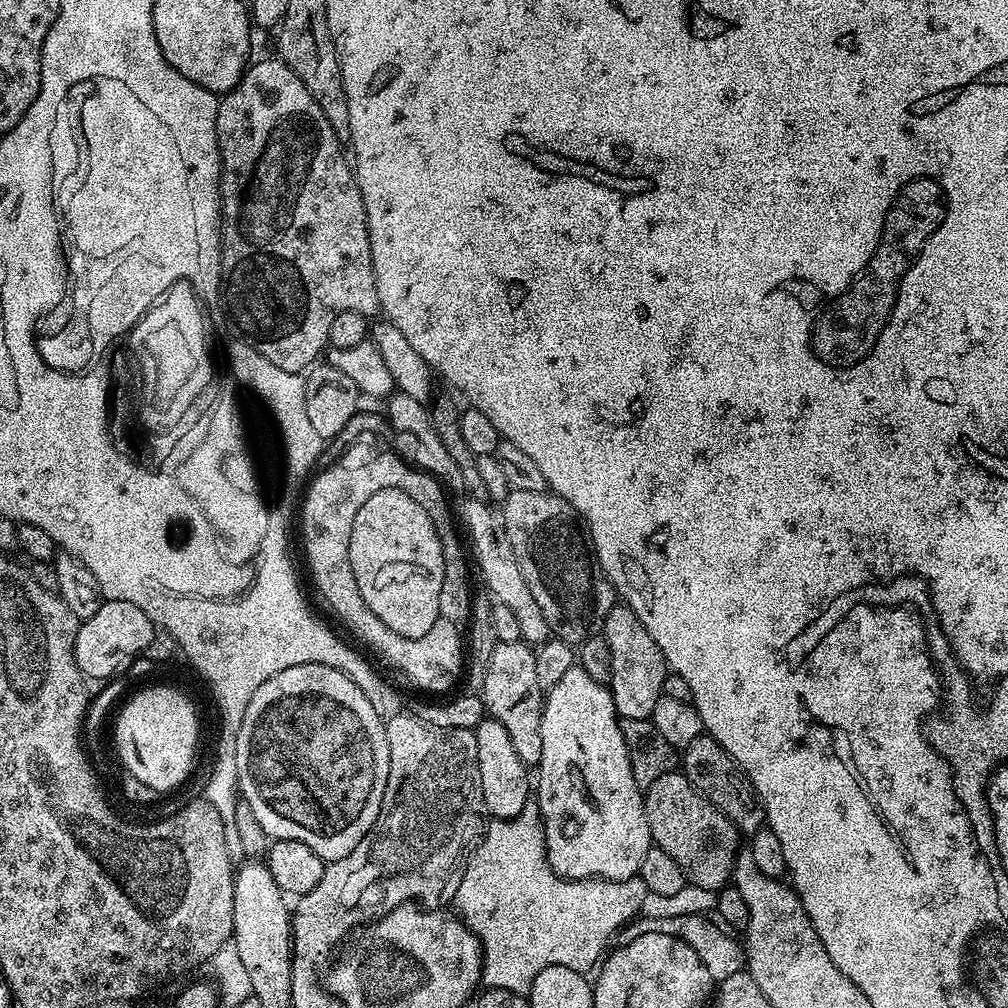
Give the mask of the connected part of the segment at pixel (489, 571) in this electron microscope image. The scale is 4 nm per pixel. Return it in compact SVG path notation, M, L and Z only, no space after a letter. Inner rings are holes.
M465 499L464 520L468 523L468 536L472 539L470 552L476 555L476 568L484 579L483 587L495 603L514 610L514 619L522 629L521 640L526 644L539 646L549 639L550 629L546 622L546 614L542 614L542 606L538 606L534 594L530 594L530 586L526 586L526 578L522 578L522 566L518 566L518 558L514 558L514 550L510 547L510 538L506 538L504 521L499 515L491 512L489 505L474 499Z

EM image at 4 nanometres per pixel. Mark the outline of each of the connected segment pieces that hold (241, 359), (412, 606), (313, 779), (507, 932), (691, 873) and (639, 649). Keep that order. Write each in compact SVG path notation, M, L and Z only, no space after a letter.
M235 338L228 344L228 364L232 372L272 411L271 419L278 431L278 440L284 446L282 452L282 466L287 474L296 478L304 476L316 464L316 459L321 459L325 441L314 434L310 421L306 419L306 402L304 401L304 376L299 372L282 370L282 366L274 366L270 358L266 358L259 350L243 339Z
M384 488L363 502L348 536L350 570L354 572L354 582L358 582L366 606L370 606L394 634L402 634L402 638L422 638L422 634L428 633L430 626L441 619L438 594L443 582L442 542L429 515L402 490Z
M303 664L302 666L290 666L290 670L282 670L274 674L274 678L266 678L258 690L250 698L250 706L246 706L246 714L242 718L242 726L238 730L236 739L236 761L238 762L238 782L240 783L239 795L248 803L250 810L254 810L254 818L266 830L266 834L272 840L293 840L294 842L306 842L314 854L321 856L325 862L331 862L338 858L346 858L358 842L374 826L378 818L378 810L382 806L382 794L386 790L386 782L390 774L390 746L386 742L385 721L378 714L374 714L374 706L370 706L370 698L346 678L338 670L321 664Z
M529 798L514 818L487 821L484 835L462 874L462 882L458 882L454 912L480 942L484 958L483 987L505 988L519 996L528 996L534 978L546 966L566 966L575 972L591 973L591 968L593 971L609 951L616 933L641 915L645 891L639 876L628 880L563 880L548 861L540 804L535 798Z
M673 770L662 774L644 792L644 809L646 810L646 822L650 826L652 843L657 848L666 850L674 862L678 862L678 870L682 870L685 881L694 886L719 890L731 881L732 865L734 857L741 847L741 833L736 831L730 818L722 814L694 785L684 777L683 771Z
M623 602L613 603L612 609L604 619L602 635L606 638L606 646L610 646L610 670L612 671L610 691L614 698L617 716L626 720L649 719L658 698L664 695L664 679L670 671L662 650L658 650L658 642L650 638L638 614L634 614L634 610L630 610Z

